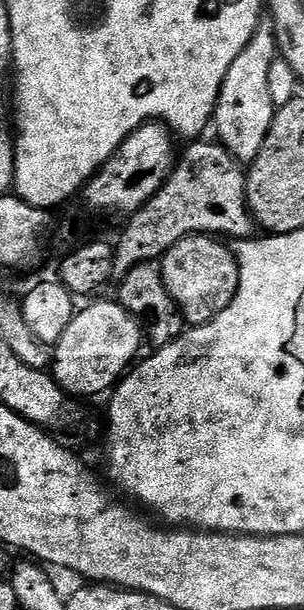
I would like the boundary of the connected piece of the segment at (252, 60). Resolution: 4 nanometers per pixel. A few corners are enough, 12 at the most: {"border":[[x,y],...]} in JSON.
{"border":[[261,25],[225,73],[214,138],[240,161],[261,153],[275,33]]}

